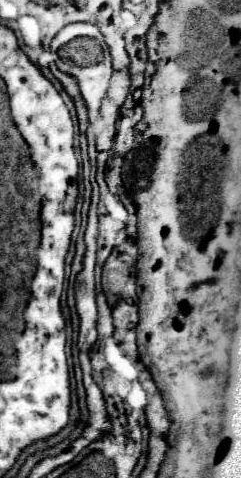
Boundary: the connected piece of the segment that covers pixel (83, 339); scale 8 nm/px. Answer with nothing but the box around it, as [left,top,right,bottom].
[76,242,98,352]

